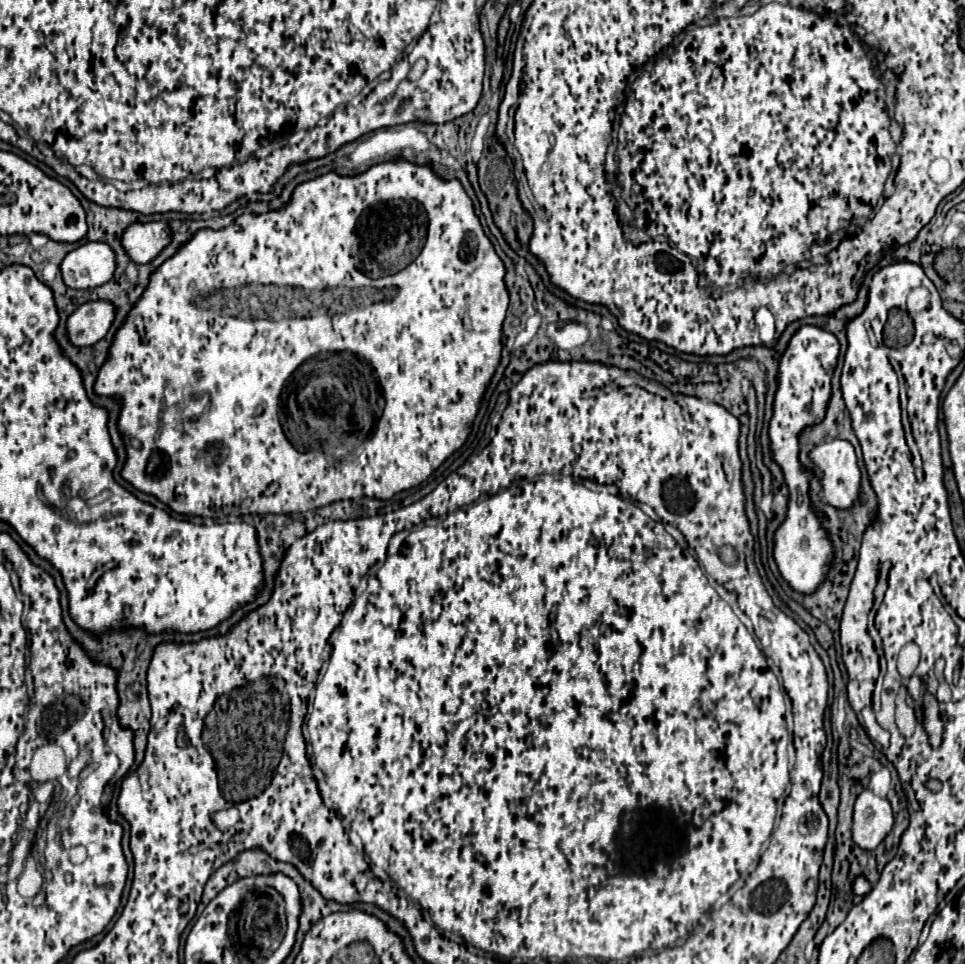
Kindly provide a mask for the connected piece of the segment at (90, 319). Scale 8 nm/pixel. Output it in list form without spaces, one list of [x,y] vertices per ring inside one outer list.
[[[96,300],[82,304],[70,318],[68,318],[68,338],[76,346],[92,346],[98,340],[102,340],[112,322],[114,322],[116,310],[112,302]]]

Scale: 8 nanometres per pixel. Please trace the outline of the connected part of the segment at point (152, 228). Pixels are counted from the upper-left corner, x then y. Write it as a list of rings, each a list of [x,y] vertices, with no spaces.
[[[166,222],[132,224],[124,232],[124,248],[132,262],[150,264],[172,242],[172,230]]]

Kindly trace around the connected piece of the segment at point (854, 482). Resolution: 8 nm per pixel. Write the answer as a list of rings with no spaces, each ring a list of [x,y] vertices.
[[[828,440],[810,452],[824,472],[822,498],[836,508],[850,508],[860,496],[860,468],[850,442]]]

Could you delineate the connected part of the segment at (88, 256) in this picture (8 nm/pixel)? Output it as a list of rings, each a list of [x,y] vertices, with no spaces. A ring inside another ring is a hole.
[[[88,242],[72,250],[62,262],[62,278],[70,288],[96,288],[112,280],[116,270],[114,250],[104,242]]]

